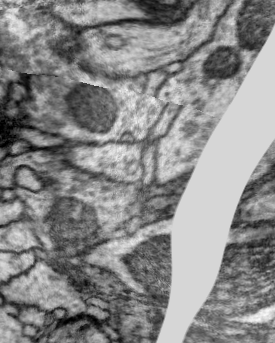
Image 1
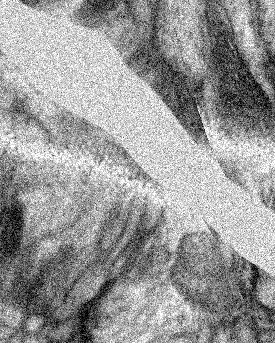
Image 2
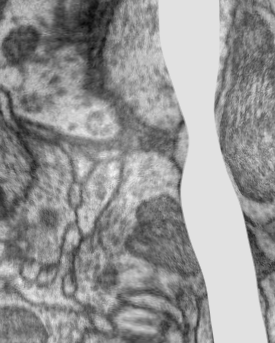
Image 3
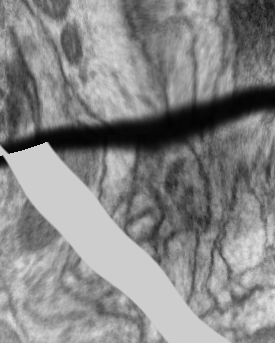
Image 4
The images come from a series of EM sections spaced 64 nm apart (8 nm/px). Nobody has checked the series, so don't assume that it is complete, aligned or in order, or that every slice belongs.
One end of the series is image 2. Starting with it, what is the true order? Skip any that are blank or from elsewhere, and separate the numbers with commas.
2, 3, 1, 4

